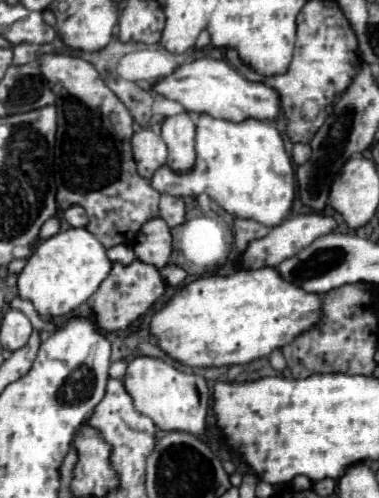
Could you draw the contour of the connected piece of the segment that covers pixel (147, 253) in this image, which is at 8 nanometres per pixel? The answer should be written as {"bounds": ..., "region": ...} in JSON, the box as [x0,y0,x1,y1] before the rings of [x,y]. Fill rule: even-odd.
{"bounds":[133,217,171,269],"region":[[[153,217],[143,223],[135,239],[133,251],[139,261],[155,265],[157,269],[165,267],[171,255],[171,233],[167,223],[161,217]],[[137,245],[137,247],[135,247]]]}

